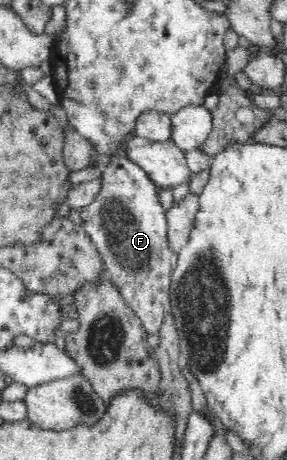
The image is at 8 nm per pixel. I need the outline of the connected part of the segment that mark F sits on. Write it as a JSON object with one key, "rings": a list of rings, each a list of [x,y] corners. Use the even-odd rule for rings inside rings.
{"rings":[[[113,157],[110,165],[100,177],[101,189],[98,196],[81,211],[81,226],[96,246],[105,277],[112,280],[118,291],[141,319],[144,329],[152,335],[158,334],[166,313],[170,312],[170,279],[172,273],[172,251],[166,237],[166,210],[160,203],[159,186],[152,182],[150,176],[138,164],[128,157]]]}

